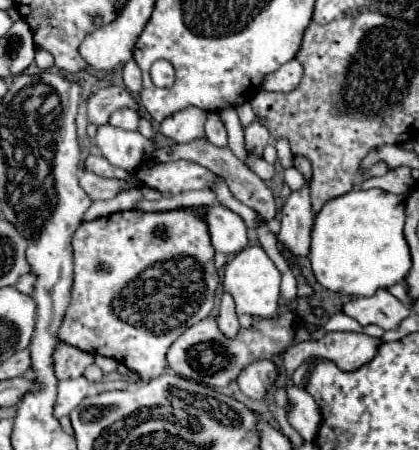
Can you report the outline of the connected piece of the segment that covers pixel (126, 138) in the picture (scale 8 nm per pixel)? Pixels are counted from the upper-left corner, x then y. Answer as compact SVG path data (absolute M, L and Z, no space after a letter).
M111 124L97 128L95 144L113 166L123 168L127 172L147 162L153 152L151 142L143 134L139 134L137 130L129 132L123 128L115 128Z

